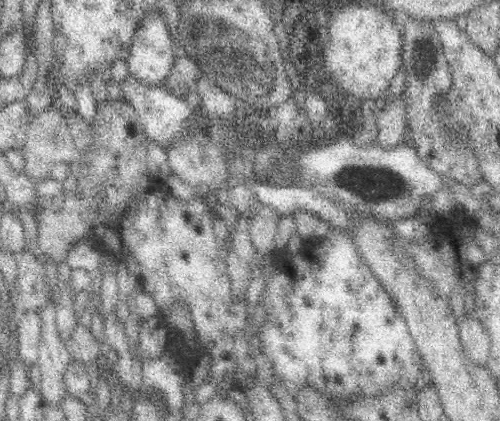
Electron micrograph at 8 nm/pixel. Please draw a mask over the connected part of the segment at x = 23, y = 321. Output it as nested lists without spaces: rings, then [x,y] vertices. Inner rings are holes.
[[[34,311],[22,314],[17,321],[17,351],[18,357],[26,364],[37,361],[39,340],[41,335],[40,318]]]

